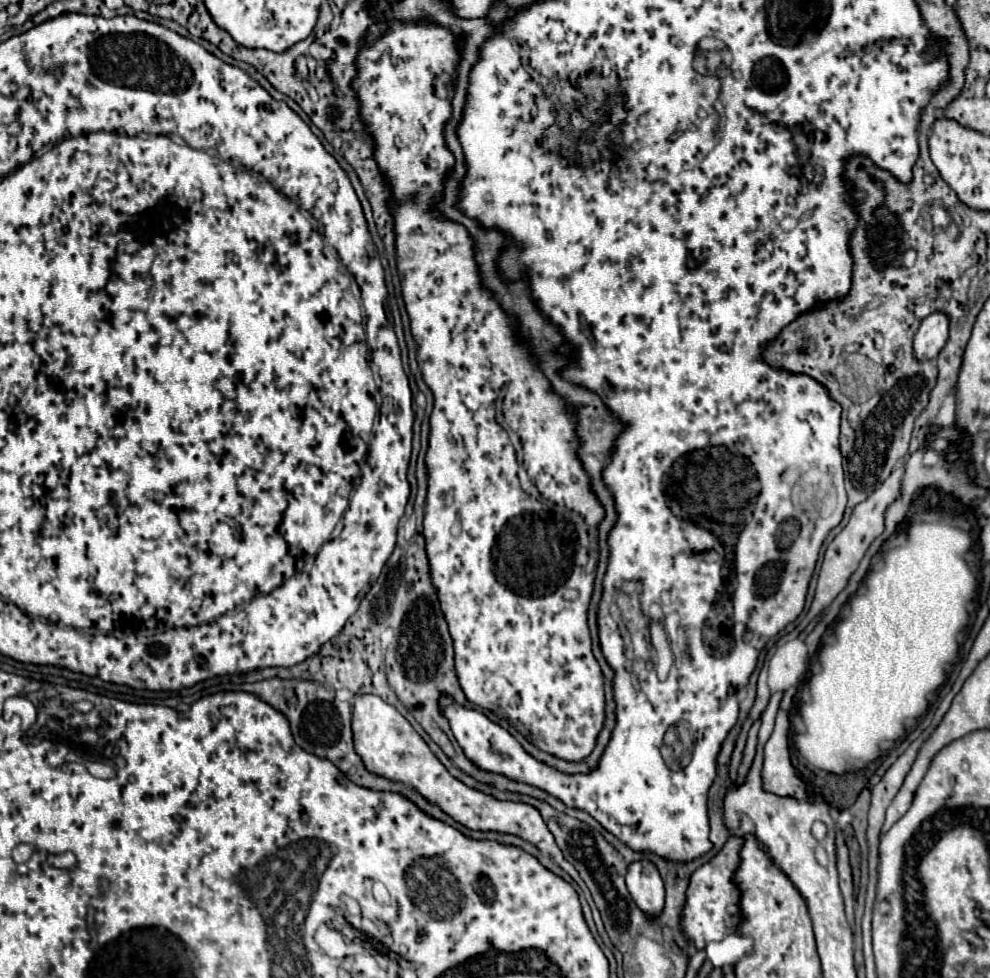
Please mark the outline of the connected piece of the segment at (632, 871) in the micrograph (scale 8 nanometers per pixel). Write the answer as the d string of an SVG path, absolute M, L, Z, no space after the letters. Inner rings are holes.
M643 859L643 861L629 863L625 881L633 901L639 905L643 913L647 915L661 913L665 901L663 879L651 861Z

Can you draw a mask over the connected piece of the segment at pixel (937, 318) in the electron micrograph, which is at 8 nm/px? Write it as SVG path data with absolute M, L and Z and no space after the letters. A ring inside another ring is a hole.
M941 311L931 313L921 321L921 327L915 335L913 343L915 357L919 361L935 359L943 349L943 345L947 343L947 337L949 337L949 317Z

